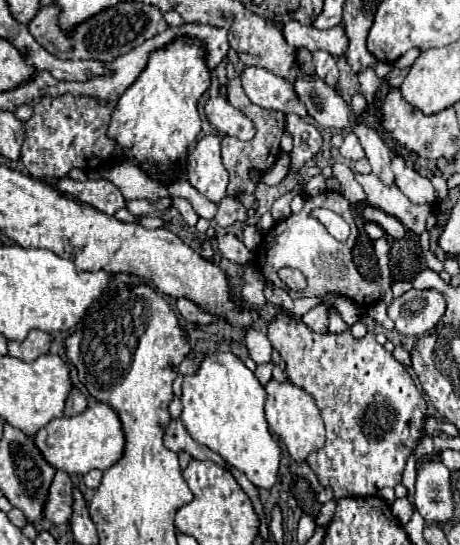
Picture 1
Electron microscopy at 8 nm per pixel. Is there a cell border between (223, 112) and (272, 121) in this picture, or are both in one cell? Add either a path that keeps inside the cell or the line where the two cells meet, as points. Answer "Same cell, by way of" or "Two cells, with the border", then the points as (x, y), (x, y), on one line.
Two cells, with the border (223, 137), (234, 137), (243, 141), (250, 141), (255, 136), (255, 126), (252, 120), (241, 110), (234, 108), (227, 98)

